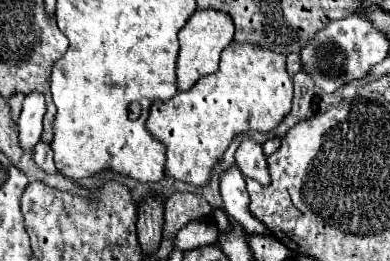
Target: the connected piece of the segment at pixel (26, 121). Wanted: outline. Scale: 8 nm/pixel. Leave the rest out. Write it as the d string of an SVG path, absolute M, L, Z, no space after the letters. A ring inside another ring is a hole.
M31 91L25 95L21 117L17 119L19 125L19 143L23 149L33 149L41 139L43 131L43 115L45 115L45 95L39 91Z

